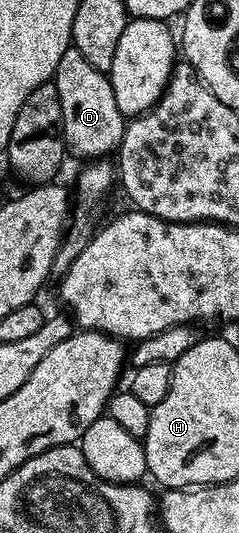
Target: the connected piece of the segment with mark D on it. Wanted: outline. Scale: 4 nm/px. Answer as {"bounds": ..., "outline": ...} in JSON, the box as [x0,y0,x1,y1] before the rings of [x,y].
{"bounds":[52,46,128,161],"outline":[[[71,46],[64,57],[60,57],[52,81],[60,93],[60,109],[64,109],[62,137],[69,154],[79,155],[82,161],[113,156],[124,137],[128,119],[120,113],[120,105],[116,105],[116,93],[112,93],[109,74],[88,65],[84,53]]]}

